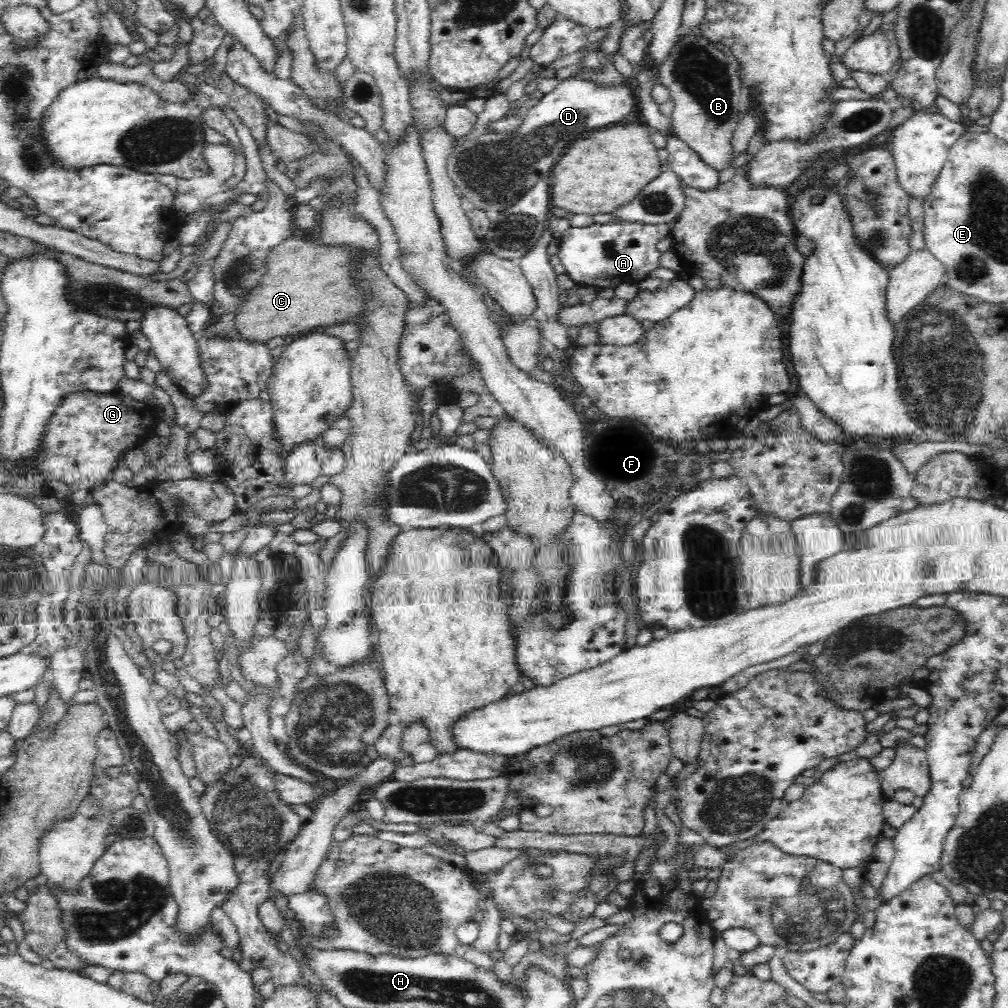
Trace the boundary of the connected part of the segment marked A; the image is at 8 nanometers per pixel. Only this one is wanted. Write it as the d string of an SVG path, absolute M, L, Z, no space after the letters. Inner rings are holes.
M608 222L608 224L590 224L586 227L570 227L559 241L557 252L565 274L578 286L600 289L616 289L621 284L635 284L650 277L652 270L659 267L661 252L656 248L658 240L670 236L672 225L643 224L638 222Z

